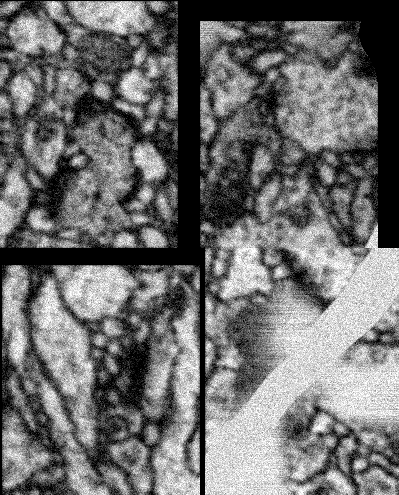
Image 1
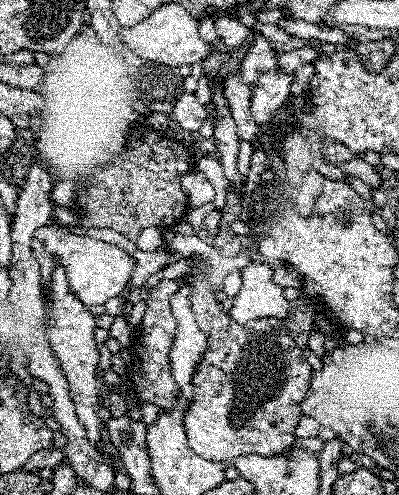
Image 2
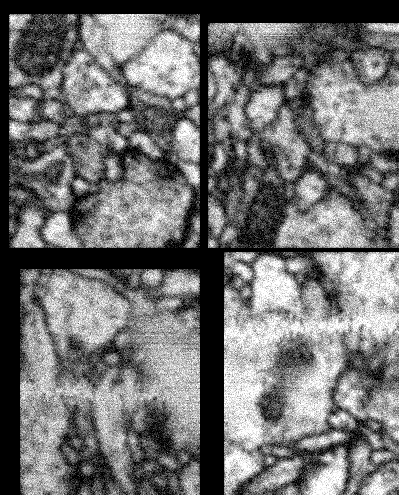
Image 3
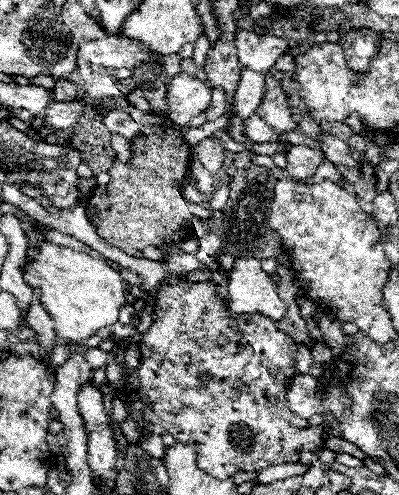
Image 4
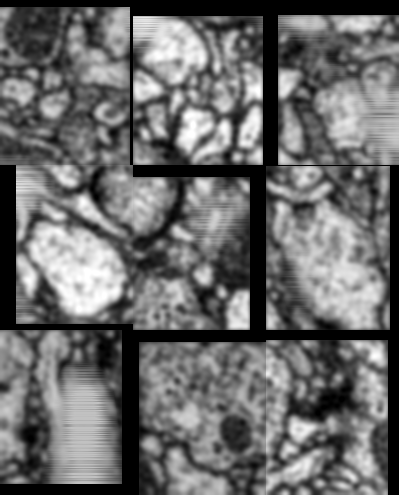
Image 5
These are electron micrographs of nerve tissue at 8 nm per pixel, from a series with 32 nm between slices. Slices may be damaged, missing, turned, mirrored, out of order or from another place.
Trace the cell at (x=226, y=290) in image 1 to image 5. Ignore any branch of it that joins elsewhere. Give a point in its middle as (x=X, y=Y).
(x=243, y=320)

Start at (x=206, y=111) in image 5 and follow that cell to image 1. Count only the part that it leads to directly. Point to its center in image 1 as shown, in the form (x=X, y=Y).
(x=134, y=87)

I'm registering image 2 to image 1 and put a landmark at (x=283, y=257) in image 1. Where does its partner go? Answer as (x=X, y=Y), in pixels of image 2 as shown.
(x=298, y=279)

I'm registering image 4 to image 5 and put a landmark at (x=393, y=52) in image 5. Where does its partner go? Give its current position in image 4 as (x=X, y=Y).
(x=373, y=22)

